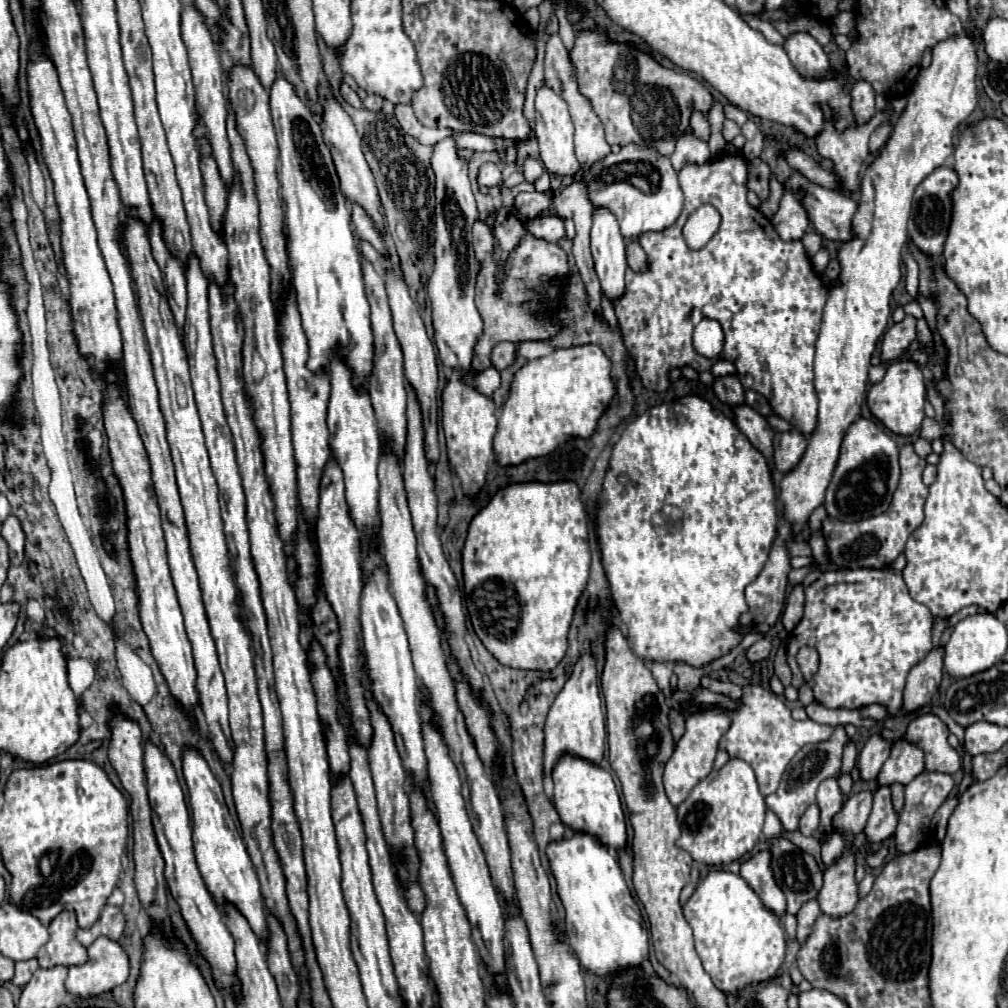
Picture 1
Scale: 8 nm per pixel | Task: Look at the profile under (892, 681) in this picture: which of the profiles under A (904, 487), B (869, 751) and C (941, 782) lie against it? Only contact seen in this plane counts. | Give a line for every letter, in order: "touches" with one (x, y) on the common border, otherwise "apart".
A: touches (859, 568)
B: apart
C: apart

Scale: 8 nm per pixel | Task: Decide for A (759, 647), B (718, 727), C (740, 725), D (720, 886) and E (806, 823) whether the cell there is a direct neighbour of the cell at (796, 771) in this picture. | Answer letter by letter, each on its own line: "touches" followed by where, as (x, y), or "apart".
A: apart
B: apart
C: touches (793, 757)
D: apart
E: touches (803, 813)

